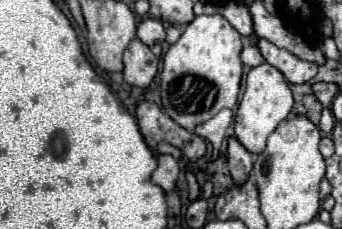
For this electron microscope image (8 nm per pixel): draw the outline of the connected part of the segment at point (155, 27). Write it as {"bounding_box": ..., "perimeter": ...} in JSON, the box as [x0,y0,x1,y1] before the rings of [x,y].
{"bounding_box":[138,17,166,47],"perimeter":[[[148,17],[138,25],[138,39],[148,47],[162,43],[164,37],[166,37],[166,29],[164,29],[162,21],[158,21],[158,19]]]}

